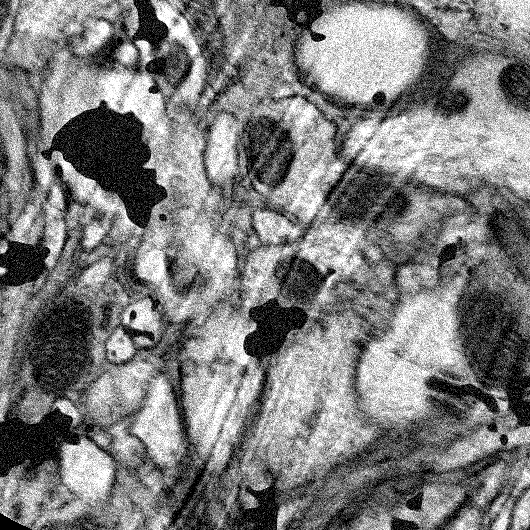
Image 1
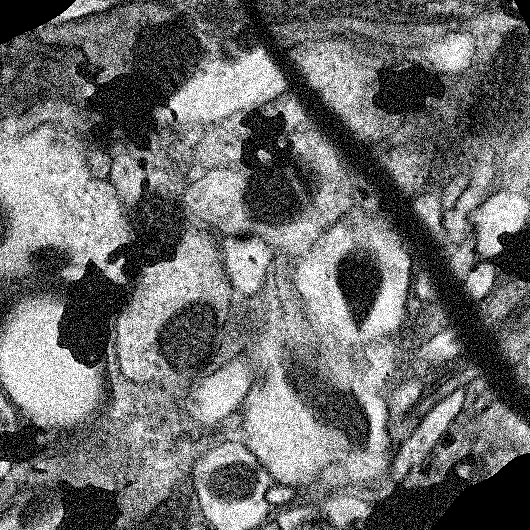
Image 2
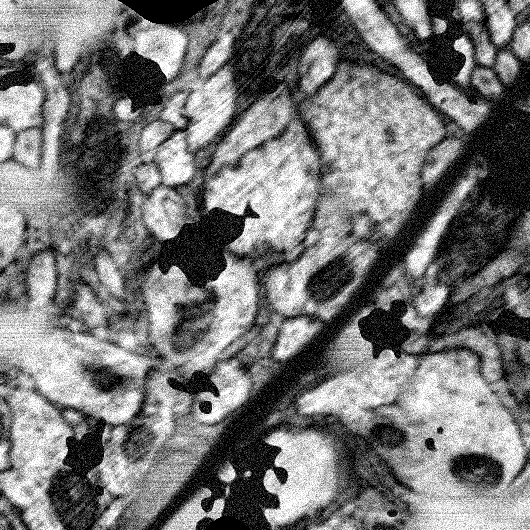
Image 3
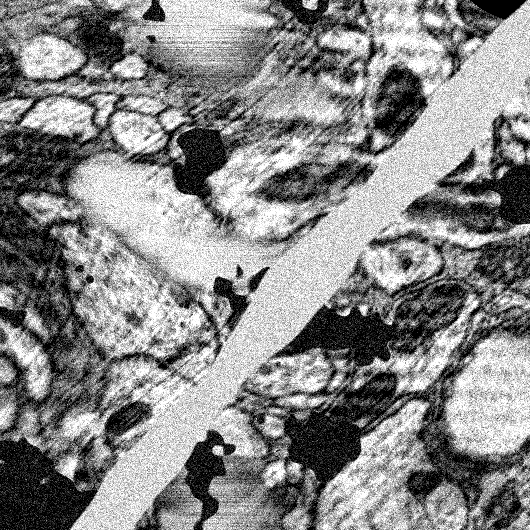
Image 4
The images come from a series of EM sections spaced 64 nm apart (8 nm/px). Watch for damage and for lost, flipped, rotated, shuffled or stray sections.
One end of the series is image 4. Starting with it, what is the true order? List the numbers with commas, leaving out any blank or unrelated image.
4, 3, 1, 2

